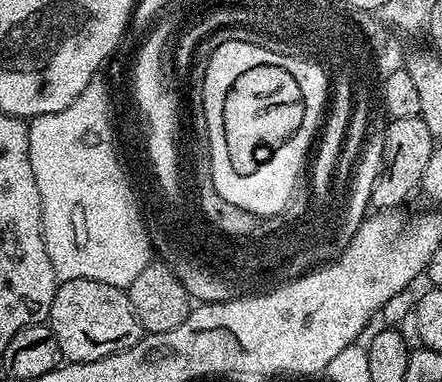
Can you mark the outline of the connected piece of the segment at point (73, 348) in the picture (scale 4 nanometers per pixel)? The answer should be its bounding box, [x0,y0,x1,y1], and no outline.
[49,277,145,362]

